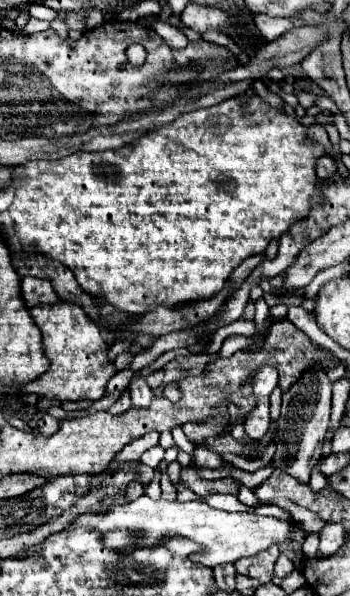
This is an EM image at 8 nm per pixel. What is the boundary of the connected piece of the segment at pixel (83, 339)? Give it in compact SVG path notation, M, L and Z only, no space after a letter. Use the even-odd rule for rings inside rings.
M60 301L54 307L34 307L30 309L30 315L42 331L46 357L52 361L52 365L42 377L28 383L20 391L60 401L64 399L96 401L104 397L106 383L110 381L110 377L114 377L116 367L108 359L110 345L102 333L102 327L96 321L92 321L80 305L66 301Z

